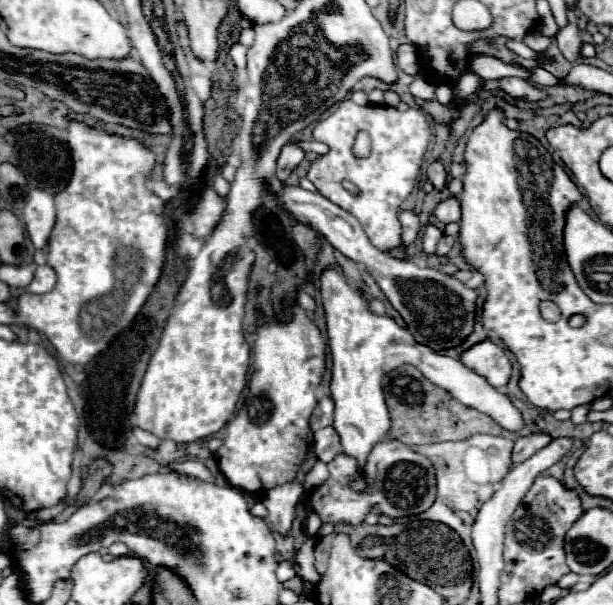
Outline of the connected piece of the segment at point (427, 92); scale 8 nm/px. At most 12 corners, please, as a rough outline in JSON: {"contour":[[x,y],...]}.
{"contour":[[415,76],[411,94],[421,100],[437,100],[435,88],[423,76]]}

